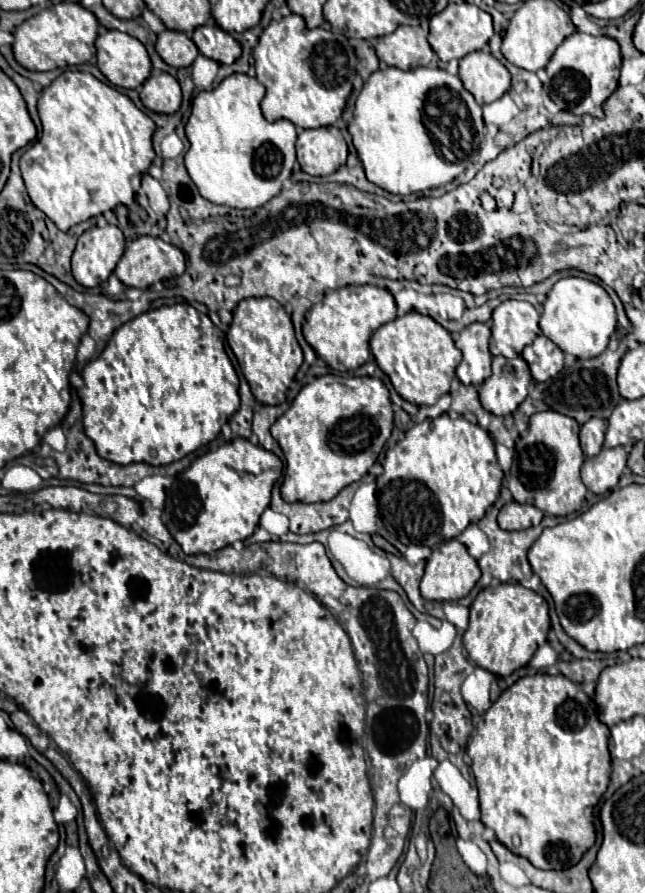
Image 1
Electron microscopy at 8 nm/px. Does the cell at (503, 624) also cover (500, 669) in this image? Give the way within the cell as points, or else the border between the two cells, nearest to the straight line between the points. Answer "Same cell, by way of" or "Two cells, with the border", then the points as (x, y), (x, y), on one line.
Same cell, by way of (508, 635)

